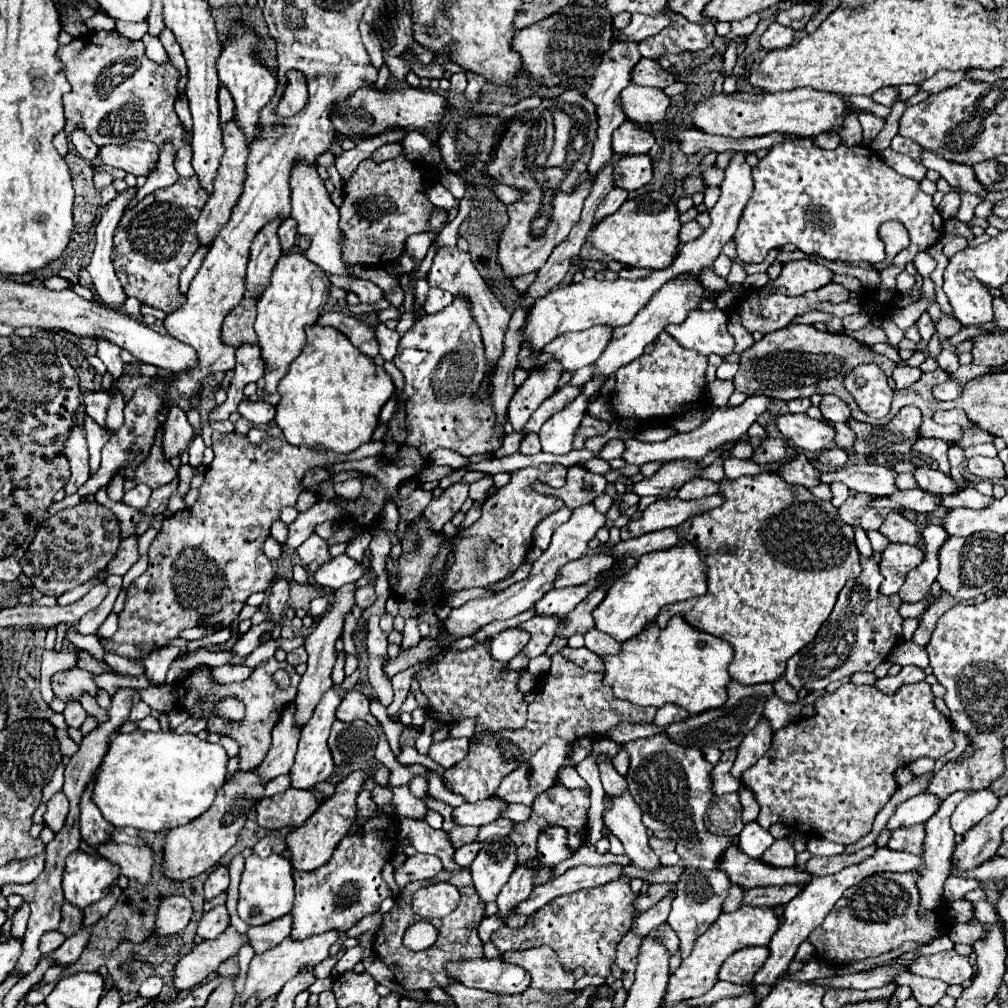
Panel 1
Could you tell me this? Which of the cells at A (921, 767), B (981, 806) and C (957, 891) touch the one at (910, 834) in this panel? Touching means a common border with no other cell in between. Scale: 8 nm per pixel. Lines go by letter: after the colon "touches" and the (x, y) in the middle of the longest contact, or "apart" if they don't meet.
A: apart
B: apart
C: apart

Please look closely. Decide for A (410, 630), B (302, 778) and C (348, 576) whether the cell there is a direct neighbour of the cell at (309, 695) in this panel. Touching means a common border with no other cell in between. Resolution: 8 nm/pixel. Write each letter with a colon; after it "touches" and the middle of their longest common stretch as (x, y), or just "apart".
A: apart
B: touches (317, 704)
C: touches (344, 585)

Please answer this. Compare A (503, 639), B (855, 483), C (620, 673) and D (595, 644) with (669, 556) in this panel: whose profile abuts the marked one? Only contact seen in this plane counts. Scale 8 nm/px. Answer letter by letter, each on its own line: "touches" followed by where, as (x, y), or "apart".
A: apart
B: apart
C: touches (638, 633)
D: touches (606, 634)

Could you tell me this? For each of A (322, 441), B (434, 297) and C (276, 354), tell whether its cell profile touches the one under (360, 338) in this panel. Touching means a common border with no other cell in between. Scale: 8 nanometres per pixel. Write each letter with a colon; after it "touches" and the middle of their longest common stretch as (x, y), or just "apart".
A: touches (346, 338)
B: apart
C: touches (319, 316)

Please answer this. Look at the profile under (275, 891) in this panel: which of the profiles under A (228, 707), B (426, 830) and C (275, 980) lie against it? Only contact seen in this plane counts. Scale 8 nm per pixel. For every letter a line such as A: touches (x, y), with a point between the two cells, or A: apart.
A: apart
B: apart
C: apart

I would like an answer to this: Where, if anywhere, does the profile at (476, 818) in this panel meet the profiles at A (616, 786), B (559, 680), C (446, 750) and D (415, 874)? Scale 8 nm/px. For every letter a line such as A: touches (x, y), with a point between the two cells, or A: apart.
A: apart
B: touches (479, 800)
C: apart
D: apart

